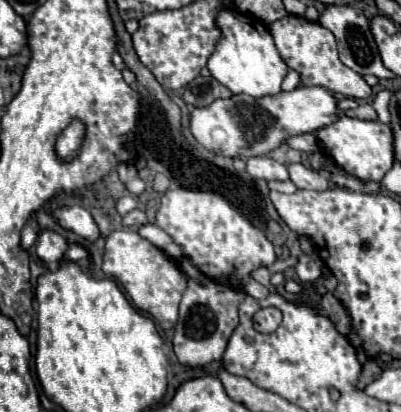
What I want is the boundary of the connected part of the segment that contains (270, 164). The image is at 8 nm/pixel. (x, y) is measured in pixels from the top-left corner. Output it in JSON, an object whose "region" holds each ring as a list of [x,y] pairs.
{"region":[[[255,156],[255,158],[247,158],[245,160],[245,168],[247,172],[257,178],[257,180],[287,180],[289,174],[287,174],[287,168],[277,162],[277,160],[271,160],[267,156]]]}

